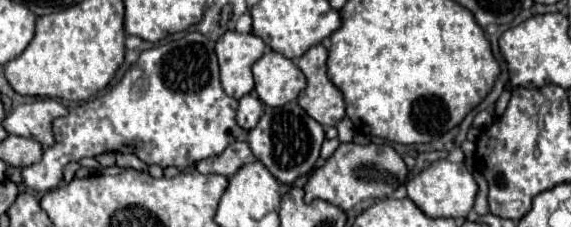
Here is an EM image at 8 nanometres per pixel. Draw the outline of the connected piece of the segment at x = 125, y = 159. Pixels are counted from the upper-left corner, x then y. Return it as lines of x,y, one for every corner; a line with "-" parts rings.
117,154
115,166
121,166
121,168
135,168
135,170
147,170
147,164
141,162
135,154

